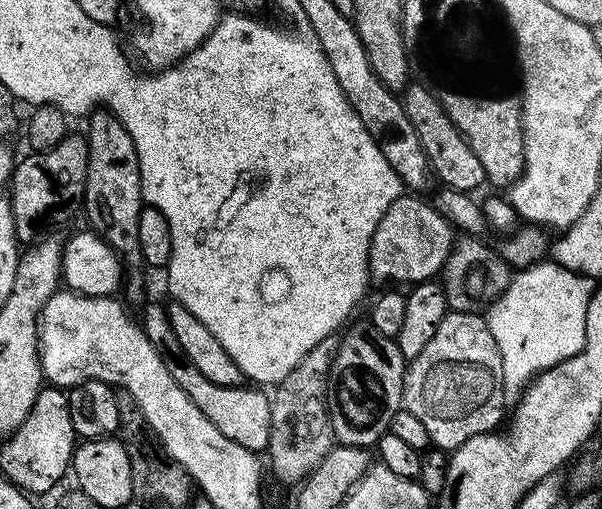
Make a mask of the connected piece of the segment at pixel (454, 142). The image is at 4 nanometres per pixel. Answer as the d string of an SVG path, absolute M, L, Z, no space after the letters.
M408 85L401 101L417 136L421 140L421 148L425 148L427 163L431 165L431 173L438 181L439 178L443 181L440 183L444 187L464 192L475 192L479 185L484 185L487 182L487 173L485 168L481 168L481 160L477 156L477 152L473 152L473 148L466 138L451 123L451 118L443 110L442 103L435 98L426 85Z

